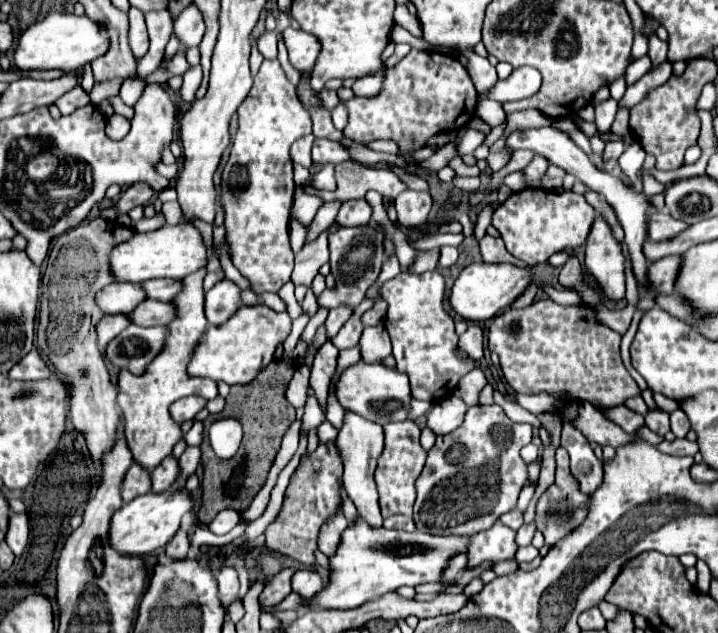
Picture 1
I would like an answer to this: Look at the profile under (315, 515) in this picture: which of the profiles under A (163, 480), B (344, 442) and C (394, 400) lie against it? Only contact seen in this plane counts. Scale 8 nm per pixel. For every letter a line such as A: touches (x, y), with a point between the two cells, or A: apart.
A: apart
B: touches (341, 465)
C: apart

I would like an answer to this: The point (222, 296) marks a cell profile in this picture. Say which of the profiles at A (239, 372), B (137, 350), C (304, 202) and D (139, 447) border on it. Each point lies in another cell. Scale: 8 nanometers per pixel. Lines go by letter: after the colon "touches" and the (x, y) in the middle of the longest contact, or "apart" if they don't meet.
A: touches (227, 319)
B: apart
C: apart
D: touches (204, 310)

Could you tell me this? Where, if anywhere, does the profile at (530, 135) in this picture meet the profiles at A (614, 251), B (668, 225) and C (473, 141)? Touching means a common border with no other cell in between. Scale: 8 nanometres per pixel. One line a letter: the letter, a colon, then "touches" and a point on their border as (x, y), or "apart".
A: touches (625, 251)
B: touches (647, 224)
C: apart

